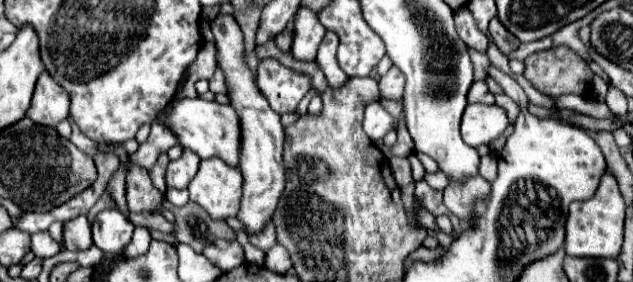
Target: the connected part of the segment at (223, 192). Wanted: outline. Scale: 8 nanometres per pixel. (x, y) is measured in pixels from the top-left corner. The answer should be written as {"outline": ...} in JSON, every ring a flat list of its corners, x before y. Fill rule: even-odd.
{"outline":[[220,158,202,160,198,174,188,184,190,200,200,204,212,220,236,216,242,198,242,174]]}

